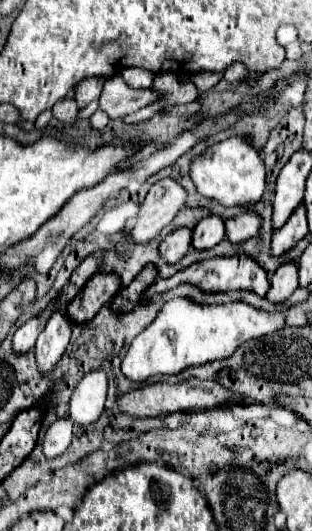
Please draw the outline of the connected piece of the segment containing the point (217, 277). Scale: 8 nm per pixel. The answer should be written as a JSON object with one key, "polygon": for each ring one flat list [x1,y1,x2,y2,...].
{"polygon":[[234,254,234,256,222,256,222,258,210,258,210,260,202,260,198,264,188,266,186,270,176,272,172,278,162,280,158,278,144,294,144,298,152,298,156,294,162,294,174,286,178,286,180,282,190,282,200,286,206,292,230,292,230,290,254,290,256,294,264,296,266,290,270,288,270,280,268,280,268,272,262,270,262,266,258,266,258,262,254,262,252,258,246,258,246,254]]}

